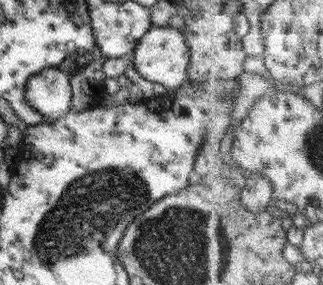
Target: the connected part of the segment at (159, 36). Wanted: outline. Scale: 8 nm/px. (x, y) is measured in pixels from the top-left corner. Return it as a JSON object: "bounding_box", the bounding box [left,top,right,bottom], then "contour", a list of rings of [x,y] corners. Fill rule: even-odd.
{"bounding_box":[132,25,189,90],"contour":[[[152,25],[133,47],[132,65],[144,80],[160,84],[166,90],[178,87],[184,77],[184,71],[189,71],[189,49],[181,31],[168,25],[160,27]]]}

